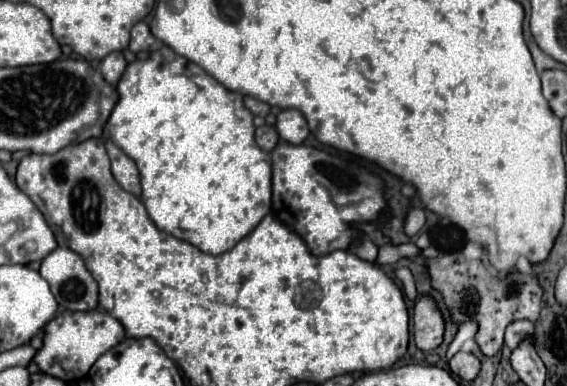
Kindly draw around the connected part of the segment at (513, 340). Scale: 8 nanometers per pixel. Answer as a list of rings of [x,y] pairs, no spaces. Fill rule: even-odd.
[[[514,321],[506,329],[506,345],[510,349],[516,349],[524,339],[532,337],[532,333],[534,333],[534,323],[530,323],[530,321]]]

